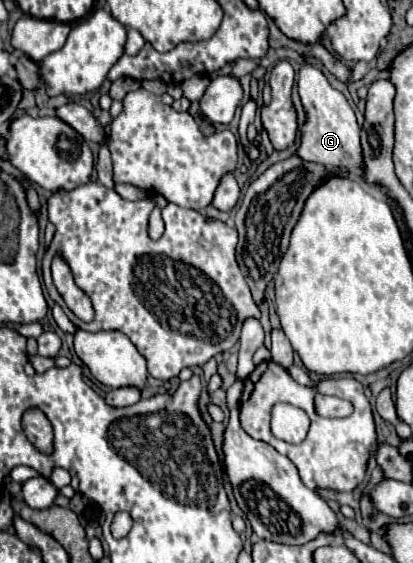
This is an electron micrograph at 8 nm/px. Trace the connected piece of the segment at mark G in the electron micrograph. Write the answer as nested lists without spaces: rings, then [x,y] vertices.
[[[302,65],[298,73],[298,93],[302,105],[308,113],[308,123],[302,129],[302,143],[298,155],[304,161],[324,163],[332,167],[342,167],[350,177],[360,179],[364,173],[362,167],[362,151],[360,151],[360,127],[356,123],[356,115],[346,101],[346,97],[336,91],[320,67],[316,65]]]

